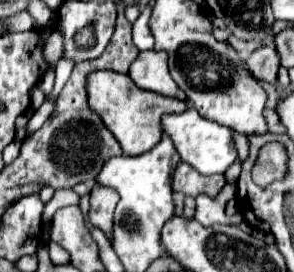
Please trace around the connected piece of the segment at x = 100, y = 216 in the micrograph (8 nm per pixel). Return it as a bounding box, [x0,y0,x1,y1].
[88,187,118,241]

